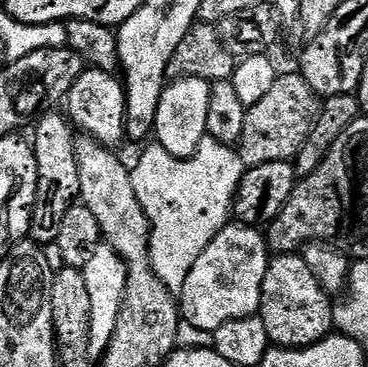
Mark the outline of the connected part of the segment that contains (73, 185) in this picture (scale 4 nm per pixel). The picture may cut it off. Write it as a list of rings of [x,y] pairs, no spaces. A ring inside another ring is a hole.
[[[50,111],[36,122],[37,134],[31,137],[35,163],[37,164],[37,190],[33,204],[33,218],[29,224],[29,237],[38,245],[54,244],[59,235],[59,223],[63,215],[78,200],[79,163],[75,159],[75,131],[64,112]]]

